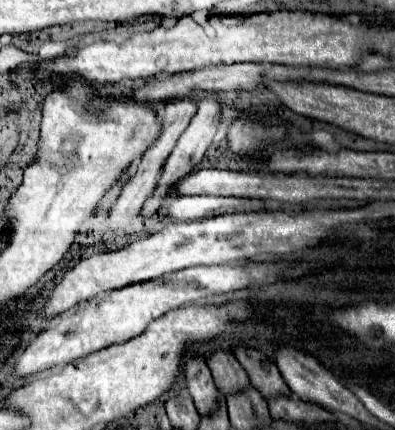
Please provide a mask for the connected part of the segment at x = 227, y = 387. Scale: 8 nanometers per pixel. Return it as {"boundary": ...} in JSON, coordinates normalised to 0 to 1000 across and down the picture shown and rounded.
{"boundary":[[[554,814],[549,823],[539,823],[539,833],[524,837],[539,879],[544,879],[544,898],[554,902],[554,912],[565,916],[565,926],[595,916],[595,912],[615,912],[630,893],[625,865],[615,860],[615,851],[595,837],[595,828],[585,819]]]}

